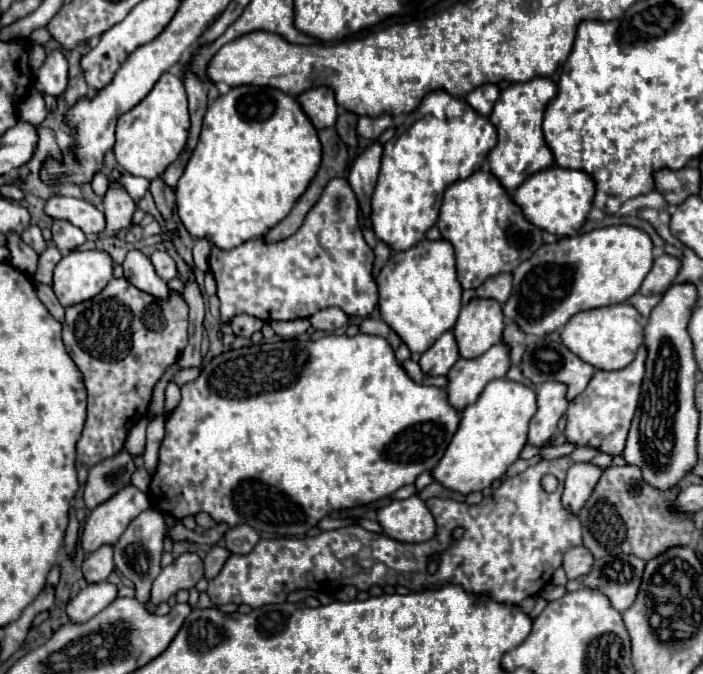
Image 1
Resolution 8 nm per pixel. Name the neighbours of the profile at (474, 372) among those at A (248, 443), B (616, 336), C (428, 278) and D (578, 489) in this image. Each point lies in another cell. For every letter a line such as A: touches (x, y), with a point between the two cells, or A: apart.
A: touches (449, 402)
B: apart
C: apart
D: apart

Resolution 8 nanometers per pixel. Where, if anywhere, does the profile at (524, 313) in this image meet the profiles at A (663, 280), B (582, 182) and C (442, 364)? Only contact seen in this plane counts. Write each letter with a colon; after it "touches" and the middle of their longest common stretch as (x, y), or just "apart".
A: touches (646, 274)
B: touches (570, 235)
C: apart

